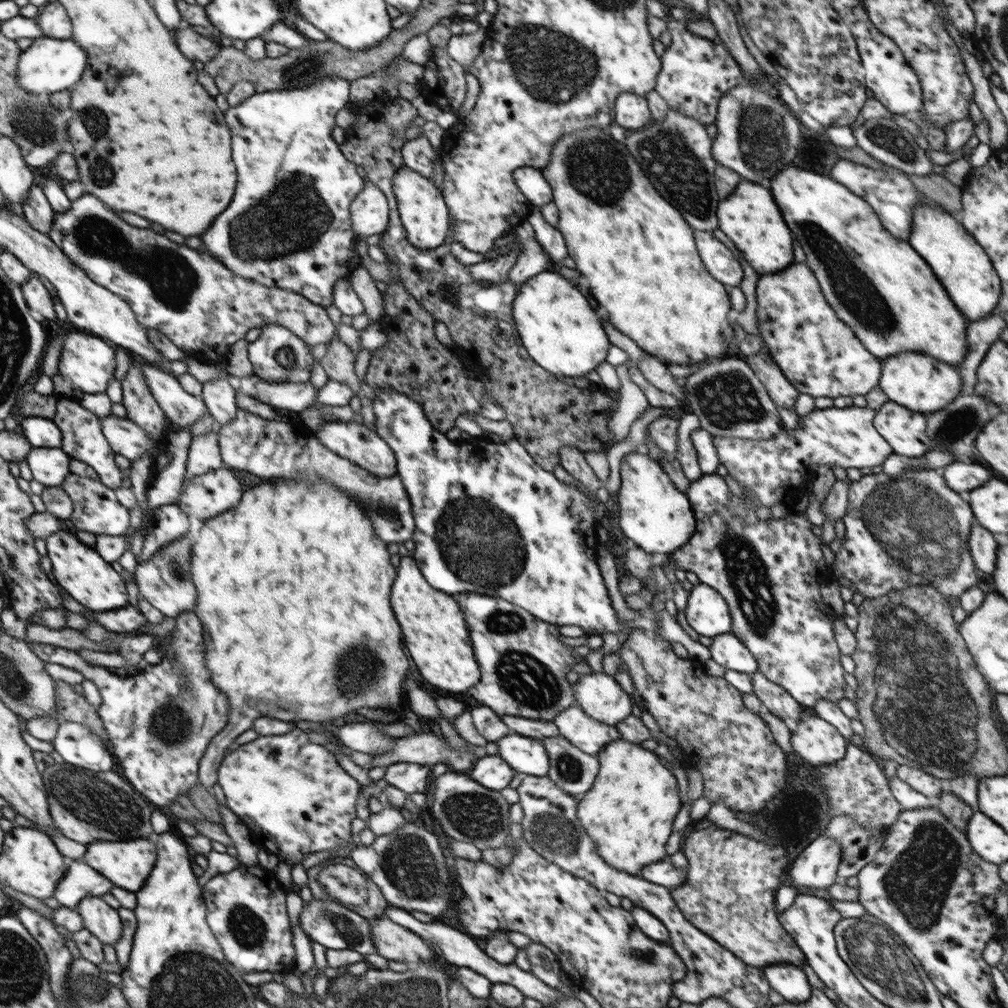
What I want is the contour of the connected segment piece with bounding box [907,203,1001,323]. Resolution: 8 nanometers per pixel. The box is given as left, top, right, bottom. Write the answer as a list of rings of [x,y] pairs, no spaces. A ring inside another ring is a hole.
[[[918,204],[913,208],[912,230],[907,240],[914,250],[924,257],[924,260],[934,276],[943,284],[945,292],[951,296],[951,300],[967,318],[968,323],[986,318],[994,312],[1001,295],[1001,280],[992,267],[992,262],[987,252],[974,240],[974,237],[962,226],[959,219],[955,219],[950,212],[940,208],[932,208],[927,204]]]

